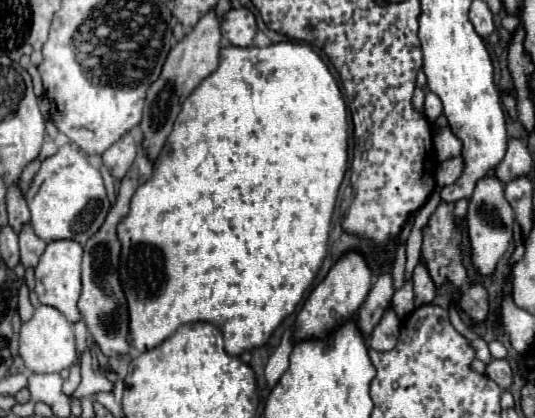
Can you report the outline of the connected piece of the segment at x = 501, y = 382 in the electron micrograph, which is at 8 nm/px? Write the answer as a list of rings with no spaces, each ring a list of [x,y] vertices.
[[[492,360],[486,368],[486,376],[490,376],[500,388],[508,388],[514,380],[514,372],[506,360]]]

